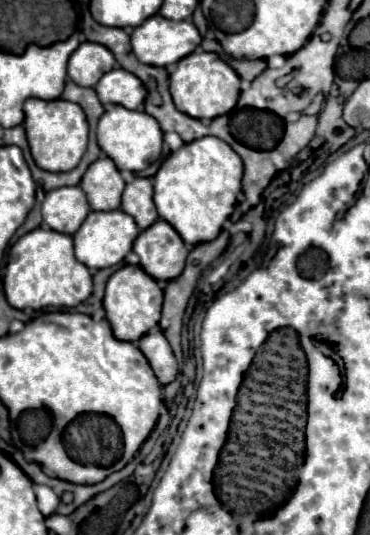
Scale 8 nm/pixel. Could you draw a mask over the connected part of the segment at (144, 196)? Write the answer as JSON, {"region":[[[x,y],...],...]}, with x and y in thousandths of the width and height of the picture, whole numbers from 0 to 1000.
{"region":[[[365,333],[338,348],[327,393],[349,396],[349,404],[365,407],[370,422],[381,430],[403,426],[424,411],[424,393],[414,381],[414,340],[408,333]]]}

